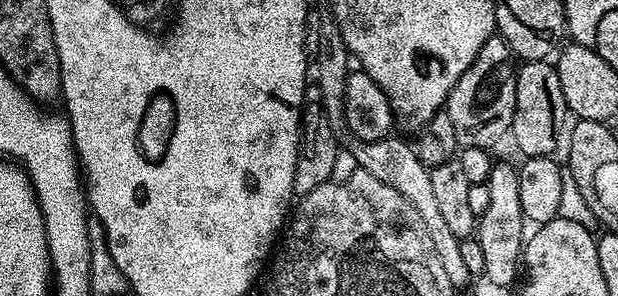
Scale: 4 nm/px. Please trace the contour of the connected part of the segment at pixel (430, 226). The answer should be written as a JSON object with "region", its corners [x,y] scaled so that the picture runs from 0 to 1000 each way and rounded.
{"region":[[[539,446],[539,456],[549,503],[563,507],[573,520],[581,571],[604,588],[605,601],[613,601],[628,628],[638,632],[638,642],[644,642],[676,709],[678,733],[688,753],[693,791],[701,797],[701,804],[728,801],[723,753],[717,743],[715,723],[710,720],[702,639],[697,628],[696,574],[675,534],[672,497],[662,476],[657,483],[644,466],[638,466],[639,459],[626,459],[612,480],[592,483],[574,459],[573,480],[557,480],[547,459],[547,446]]]}

